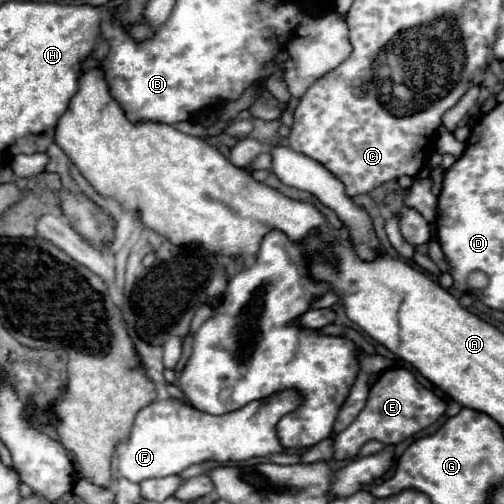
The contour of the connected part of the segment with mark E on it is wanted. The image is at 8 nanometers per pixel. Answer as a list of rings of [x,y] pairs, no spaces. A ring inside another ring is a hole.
[[[388,368],[380,374],[378,382],[372,386],[368,402],[364,410],[356,416],[356,420],[340,434],[334,436],[334,458],[336,460],[352,460],[358,450],[370,442],[378,440],[382,444],[400,444],[406,438],[422,432],[430,424],[434,424],[446,410],[446,402],[440,400],[432,390],[424,388],[412,372],[404,368]]]

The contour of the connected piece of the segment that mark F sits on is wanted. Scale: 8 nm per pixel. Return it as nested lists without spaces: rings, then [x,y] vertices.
[[[292,388],[276,392],[266,400],[254,400],[234,412],[226,412],[220,416],[198,412],[198,408],[178,398],[152,402],[136,414],[130,438],[118,454],[118,472],[132,482],[142,482],[146,478],[180,474],[194,464],[226,464],[268,454],[280,454],[284,452],[284,448],[278,440],[276,424],[282,416],[294,412],[298,404],[302,404],[302,396]]]

